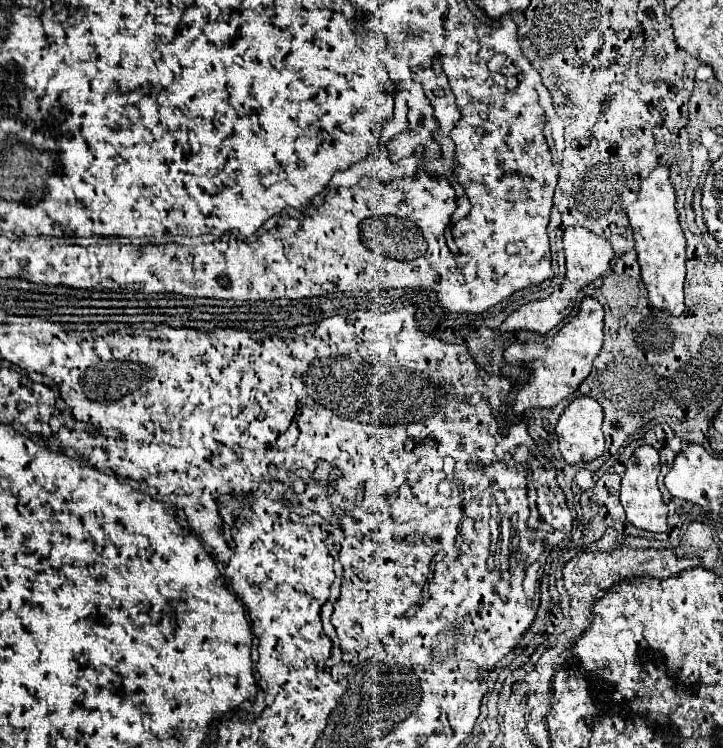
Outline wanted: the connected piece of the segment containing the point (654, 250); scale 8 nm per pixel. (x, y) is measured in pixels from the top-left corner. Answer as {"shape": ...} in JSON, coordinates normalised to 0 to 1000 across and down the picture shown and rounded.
{"shape":[[[910,222],[888,243],[882,267],[866,278],[871,302],[880,321],[882,353],[888,361],[888,374],[896,385],[899,406],[907,412],[927,414],[932,422],[941,422],[946,409],[946,372],[949,372],[949,318],[938,297],[935,283],[935,254],[927,243],[927,225]]]}

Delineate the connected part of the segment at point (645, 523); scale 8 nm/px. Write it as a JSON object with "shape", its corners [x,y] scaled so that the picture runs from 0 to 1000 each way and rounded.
{"shape":[[[885,596],[877,602],[866,620],[866,631],[860,634],[860,652],[858,652],[858,671],[866,682],[869,695],[888,709],[896,711],[918,711],[921,709],[921,687],[924,676],[916,668],[916,658],[907,650],[907,639],[913,631],[910,604],[902,596]]]}

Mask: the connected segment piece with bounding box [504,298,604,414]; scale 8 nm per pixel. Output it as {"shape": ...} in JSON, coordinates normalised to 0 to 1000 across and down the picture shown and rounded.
{"shape":[[[808,398],[802,417],[763,452],[711,457],[697,468],[697,479],[705,487],[722,487],[736,495],[736,505],[719,519],[711,553],[722,553],[730,545],[766,545],[775,535],[786,532],[805,508],[819,497],[819,484],[835,460],[835,412],[824,398]]]}

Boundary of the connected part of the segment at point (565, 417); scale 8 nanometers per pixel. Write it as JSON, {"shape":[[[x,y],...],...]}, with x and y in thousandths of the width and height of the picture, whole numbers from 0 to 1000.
{"shape":[[[816,529],[794,532],[777,551],[769,580],[780,615],[786,620],[816,618],[835,607],[833,543]]]}

